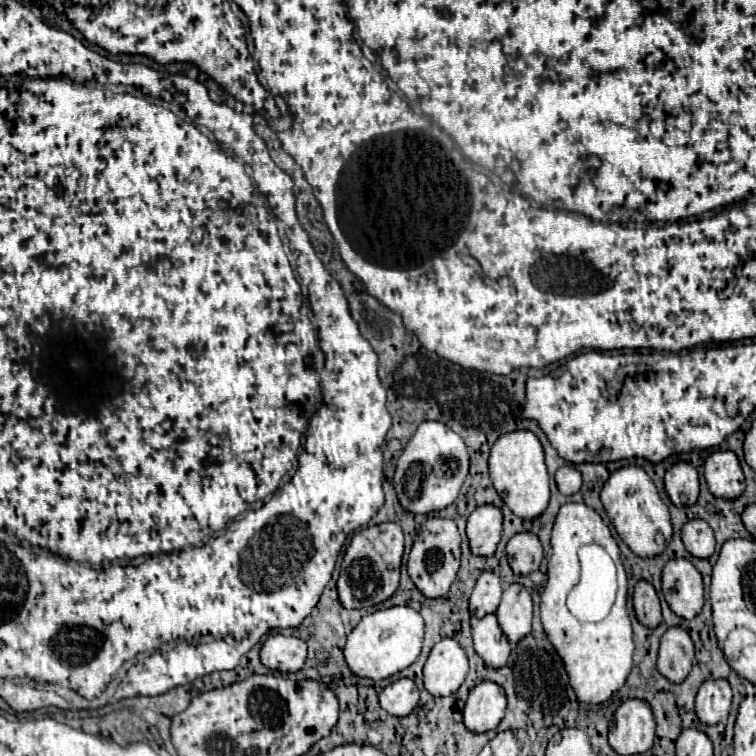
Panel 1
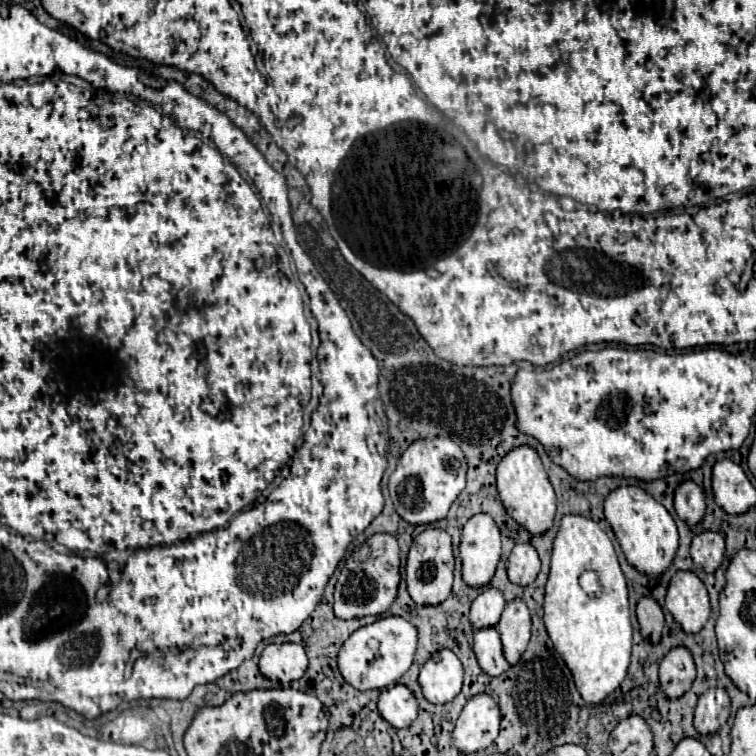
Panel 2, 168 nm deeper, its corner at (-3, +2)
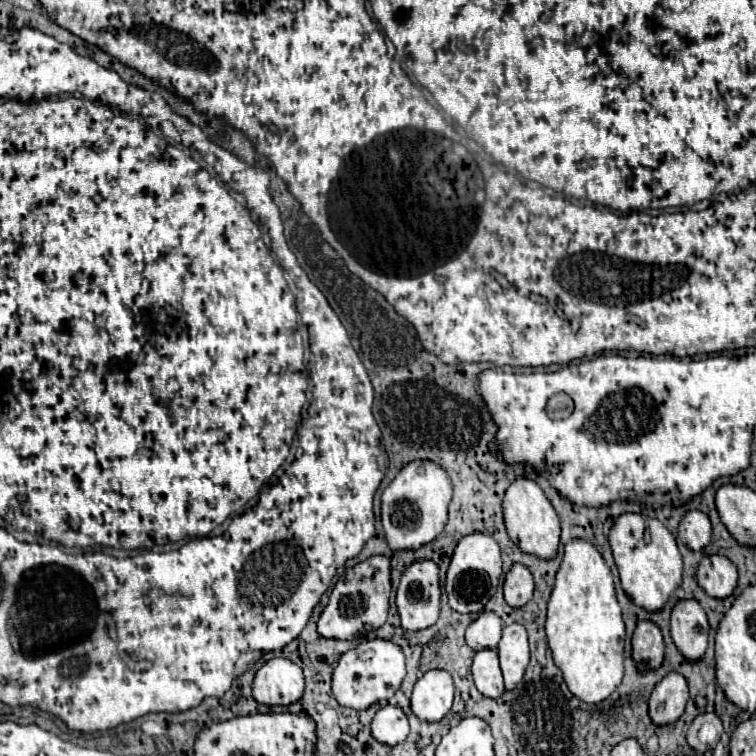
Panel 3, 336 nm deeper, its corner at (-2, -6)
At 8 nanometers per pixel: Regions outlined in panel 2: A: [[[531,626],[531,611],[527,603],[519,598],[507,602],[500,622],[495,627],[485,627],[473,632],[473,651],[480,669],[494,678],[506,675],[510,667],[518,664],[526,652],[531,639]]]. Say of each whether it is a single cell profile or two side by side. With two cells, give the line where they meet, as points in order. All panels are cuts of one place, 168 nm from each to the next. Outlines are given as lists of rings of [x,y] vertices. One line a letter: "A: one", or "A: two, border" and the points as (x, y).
A: two, border (495, 627), (501, 641), (503, 656), (510, 666)

